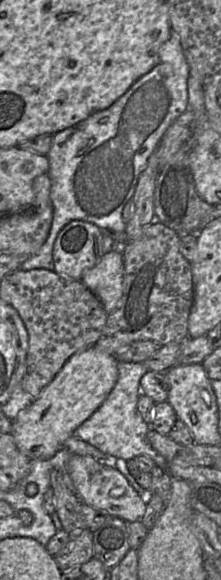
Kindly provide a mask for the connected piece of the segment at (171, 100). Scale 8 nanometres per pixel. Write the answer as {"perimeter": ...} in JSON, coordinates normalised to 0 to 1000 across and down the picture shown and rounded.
{"perimeter":[[[774,50],[765,67],[729,78],[715,93],[719,109],[633,133],[498,184],[235,234],[235,252],[213,266],[226,283],[226,341],[240,353],[235,388],[195,424],[158,440],[100,452],[86,464],[244,467],[240,428],[253,410],[271,398],[335,379],[412,383],[452,395],[507,395],[570,403],[570,384],[552,376],[557,360],[588,345],[597,347],[629,305],[656,293],[674,271],[710,259],[747,228],[796,203],[851,190],[860,121],[814,64],[787,52]]]}

